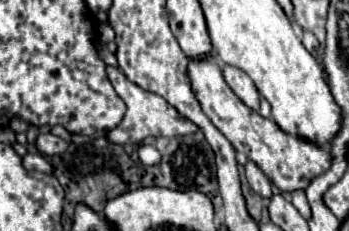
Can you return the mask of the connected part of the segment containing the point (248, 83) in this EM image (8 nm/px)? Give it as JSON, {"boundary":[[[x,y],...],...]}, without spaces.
{"boundary":[[[225,66],[223,76],[229,84],[229,88],[251,108],[251,110],[259,110],[259,92],[253,84],[253,80],[239,68],[233,66]]]}

